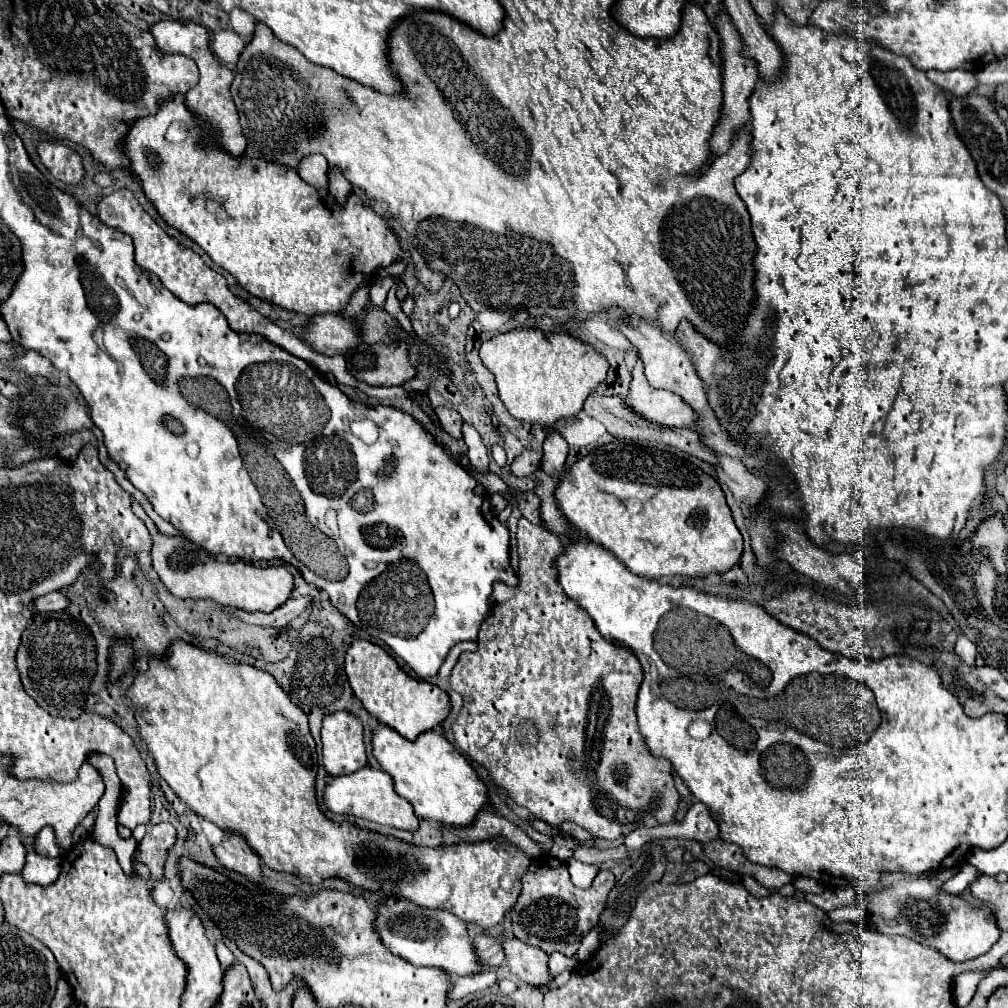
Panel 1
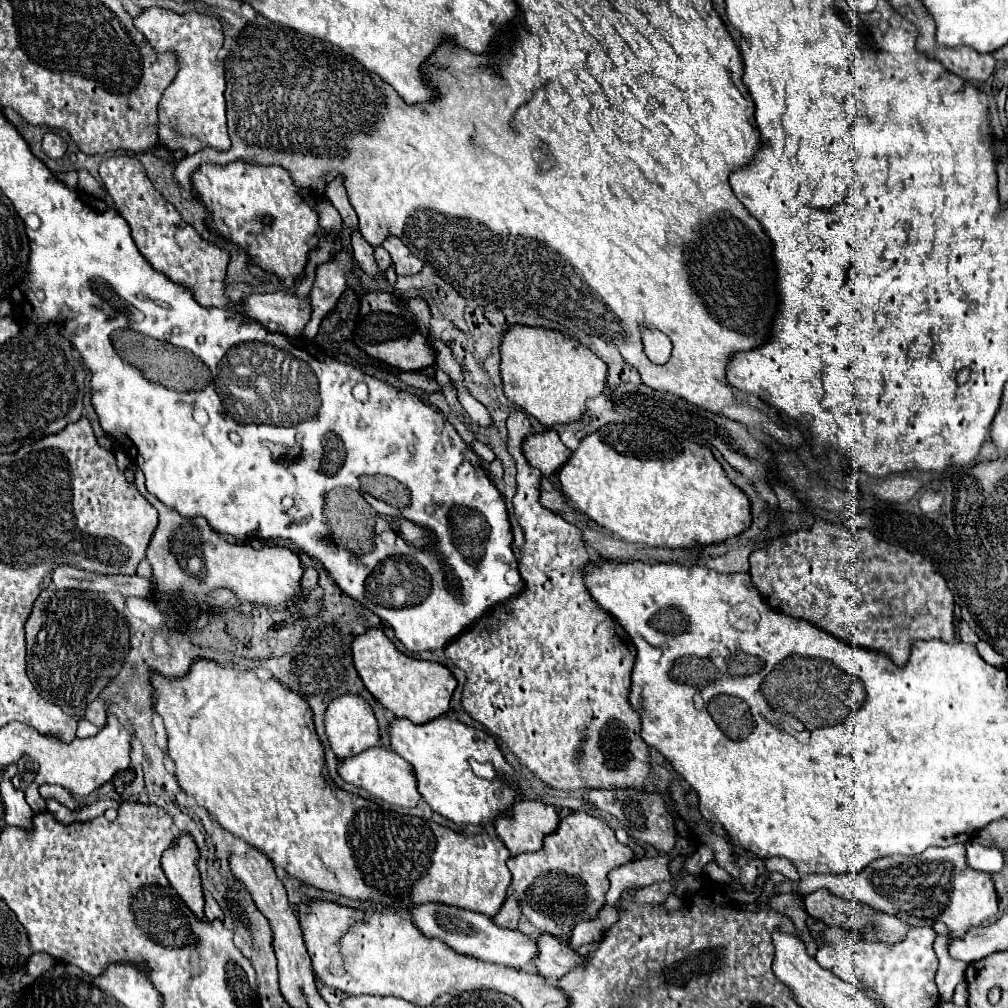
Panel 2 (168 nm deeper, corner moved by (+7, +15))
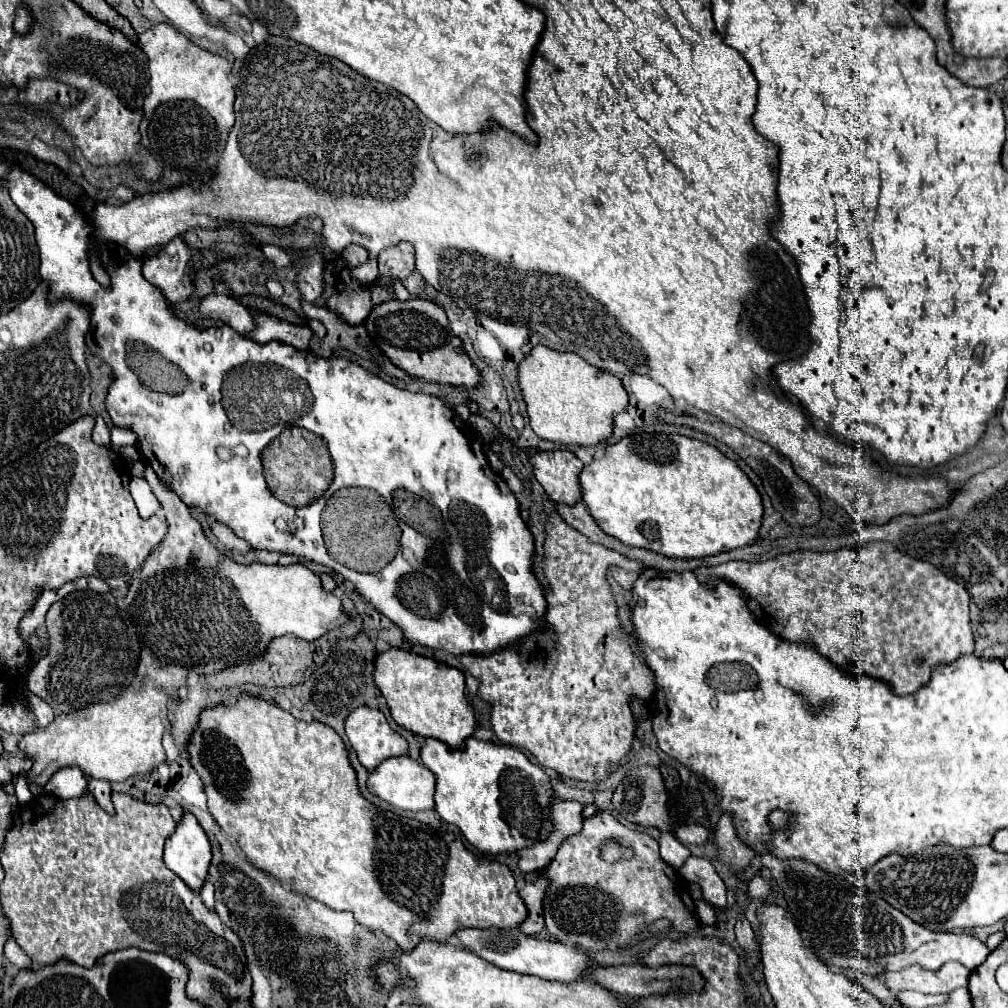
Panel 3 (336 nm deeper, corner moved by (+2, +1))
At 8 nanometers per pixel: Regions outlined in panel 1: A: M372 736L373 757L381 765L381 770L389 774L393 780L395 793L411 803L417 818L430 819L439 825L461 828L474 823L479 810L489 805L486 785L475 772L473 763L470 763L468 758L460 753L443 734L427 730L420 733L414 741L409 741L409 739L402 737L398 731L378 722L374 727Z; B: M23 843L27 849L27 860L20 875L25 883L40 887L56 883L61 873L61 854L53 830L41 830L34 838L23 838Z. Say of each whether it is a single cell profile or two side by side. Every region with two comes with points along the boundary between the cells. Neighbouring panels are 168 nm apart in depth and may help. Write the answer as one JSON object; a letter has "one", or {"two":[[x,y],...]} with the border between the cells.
{"A":"one","B":{"two":[[34,838],[33,849],[38,854],[43,854],[46,857],[60,857]]}}

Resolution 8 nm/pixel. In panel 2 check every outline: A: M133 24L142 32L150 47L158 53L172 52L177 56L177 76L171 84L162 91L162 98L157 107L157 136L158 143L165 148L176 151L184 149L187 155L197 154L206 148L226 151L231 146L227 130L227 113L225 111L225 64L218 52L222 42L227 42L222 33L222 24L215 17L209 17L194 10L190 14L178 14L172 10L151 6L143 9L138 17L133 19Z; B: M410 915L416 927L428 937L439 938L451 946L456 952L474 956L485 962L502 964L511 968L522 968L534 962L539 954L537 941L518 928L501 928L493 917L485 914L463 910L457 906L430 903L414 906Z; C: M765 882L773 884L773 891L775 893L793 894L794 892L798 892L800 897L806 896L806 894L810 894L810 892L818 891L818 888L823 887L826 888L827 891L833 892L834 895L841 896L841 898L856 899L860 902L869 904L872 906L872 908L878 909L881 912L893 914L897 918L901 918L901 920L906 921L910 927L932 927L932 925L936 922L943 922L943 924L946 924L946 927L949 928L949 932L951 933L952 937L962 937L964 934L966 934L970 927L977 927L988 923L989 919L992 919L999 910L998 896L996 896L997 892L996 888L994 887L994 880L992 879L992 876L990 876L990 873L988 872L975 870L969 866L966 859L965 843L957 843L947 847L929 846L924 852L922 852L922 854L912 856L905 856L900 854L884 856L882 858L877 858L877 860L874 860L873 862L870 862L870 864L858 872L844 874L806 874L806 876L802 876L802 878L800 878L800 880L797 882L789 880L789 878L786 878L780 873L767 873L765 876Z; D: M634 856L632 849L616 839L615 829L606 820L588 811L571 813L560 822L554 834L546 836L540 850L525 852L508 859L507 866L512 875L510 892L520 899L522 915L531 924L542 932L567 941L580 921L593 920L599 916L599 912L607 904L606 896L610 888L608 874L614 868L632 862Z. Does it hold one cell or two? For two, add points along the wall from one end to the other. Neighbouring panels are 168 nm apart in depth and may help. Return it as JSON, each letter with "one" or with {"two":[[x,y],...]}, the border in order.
{"A":"one","B":"one","C":"one","D":"one"}

